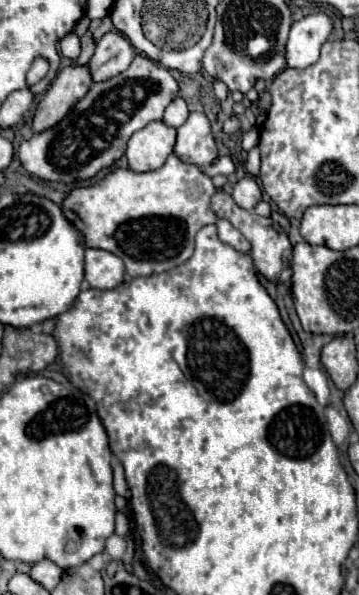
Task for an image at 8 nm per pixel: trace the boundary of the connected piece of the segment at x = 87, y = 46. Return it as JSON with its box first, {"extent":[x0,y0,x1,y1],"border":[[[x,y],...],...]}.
{"extent":[75,31,95,65],"border":[[[87,31],[87,33],[81,37],[81,53],[79,53],[75,65],[87,65],[87,61],[89,61],[91,55],[93,55],[93,51],[95,51],[95,41],[93,41],[91,31]]]}

